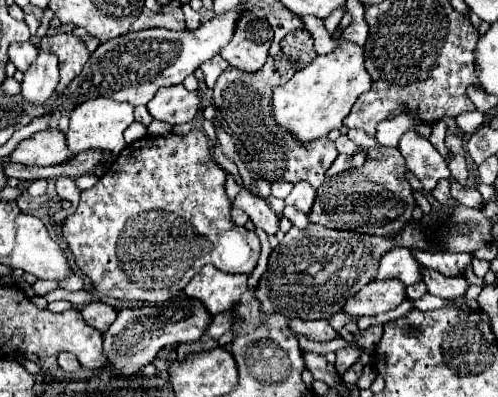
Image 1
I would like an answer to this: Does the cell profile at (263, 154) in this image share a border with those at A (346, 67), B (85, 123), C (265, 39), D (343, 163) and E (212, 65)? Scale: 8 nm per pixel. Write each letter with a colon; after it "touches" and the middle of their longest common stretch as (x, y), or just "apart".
A: touches (283, 127)
B: apart
C: touches (249, 71)
D: touches (331, 165)
E: touches (219, 76)

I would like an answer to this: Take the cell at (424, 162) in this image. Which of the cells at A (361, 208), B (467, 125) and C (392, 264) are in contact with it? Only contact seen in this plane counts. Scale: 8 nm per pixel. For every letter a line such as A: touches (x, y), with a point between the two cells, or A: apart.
A: touches (402, 157)
B: apart
C: apart

